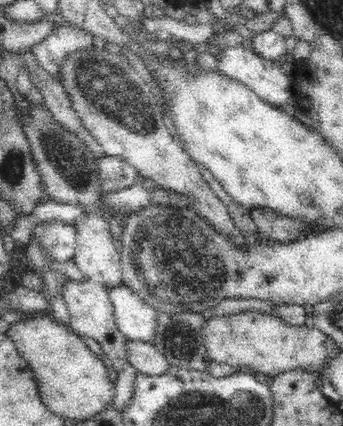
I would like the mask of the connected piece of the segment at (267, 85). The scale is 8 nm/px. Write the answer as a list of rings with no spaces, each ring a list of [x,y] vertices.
[[[227,47],[219,53],[219,72],[221,75],[249,87],[265,103],[283,109],[283,105],[297,105],[293,81],[287,73],[283,73],[278,64],[267,61],[251,52],[247,47]]]

